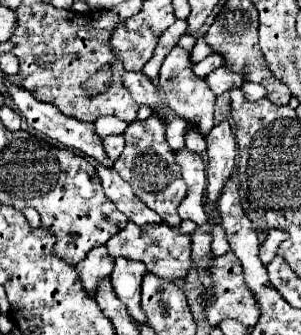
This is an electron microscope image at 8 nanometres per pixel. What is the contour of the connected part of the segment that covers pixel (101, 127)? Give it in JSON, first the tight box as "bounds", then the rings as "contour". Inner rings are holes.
{"bounds":[95,117,127,137],"contour":[[[99,117],[95,121],[95,129],[99,137],[107,137],[107,135],[119,135],[123,133],[127,127],[125,121],[119,121],[117,117]]]}

